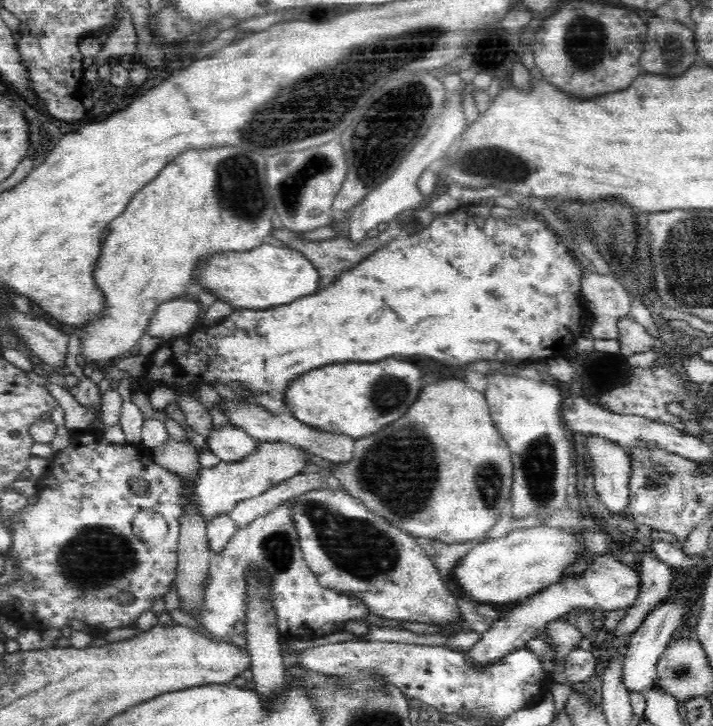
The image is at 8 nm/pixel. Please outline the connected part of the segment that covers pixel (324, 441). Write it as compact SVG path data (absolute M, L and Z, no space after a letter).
M228 401L222 408L225 415L232 422L232 425L244 430L250 437L257 439L260 443L272 443L275 441L287 443L298 449L305 450L306 453L312 456L318 456L324 460L328 460L333 464L344 464L344 462L350 462L352 460L355 439L346 435L320 432L300 422L300 420L294 419L294 416L287 410L275 414L267 411L262 406L244 401L241 401L237 405Z

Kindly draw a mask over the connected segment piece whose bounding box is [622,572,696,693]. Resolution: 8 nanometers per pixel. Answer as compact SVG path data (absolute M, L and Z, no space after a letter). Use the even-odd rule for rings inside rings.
M684 572L677 579L677 582L671 591L670 596L666 598L664 604L660 604L658 608L654 608L644 622L640 624L640 628L635 630L631 636L631 641L623 653L622 676L625 687L629 692L645 692L654 685L656 680L656 664L662 656L662 652L674 638L676 630L683 623L684 606L692 601L694 590L696 588L696 577L693 572Z

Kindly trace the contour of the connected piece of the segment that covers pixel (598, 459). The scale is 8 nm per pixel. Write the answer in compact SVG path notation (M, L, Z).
M597 435L587 436L586 447L588 455L593 463L593 476L597 494L600 495L600 501L613 514L618 514L626 508L630 499L630 458L626 448L619 446L618 443L604 439Z

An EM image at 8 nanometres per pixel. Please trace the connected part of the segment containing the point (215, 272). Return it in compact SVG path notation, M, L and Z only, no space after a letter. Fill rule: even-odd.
M260 244L256 248L252 248L250 250L244 250L244 252L234 252L233 250L228 250L228 252L212 252L208 258L204 258L200 261L205 261L208 259L208 264L204 264L204 266L200 266L198 268L198 282L200 282L200 286L204 286L204 288L208 288L208 290L212 290L214 294L216 294L216 298L218 300L224 300L224 302L228 302L228 304L232 304L234 308L270 308L270 306L281 306L281 304L288 304L289 302L294 302L296 299L300 299L301 297L308 296L310 294L314 294L317 292L318 288L320 288L320 274L318 273L318 269L310 262L310 259L304 257L304 254L300 253L300 251L296 249L289 249L284 246L273 246L270 244Z

